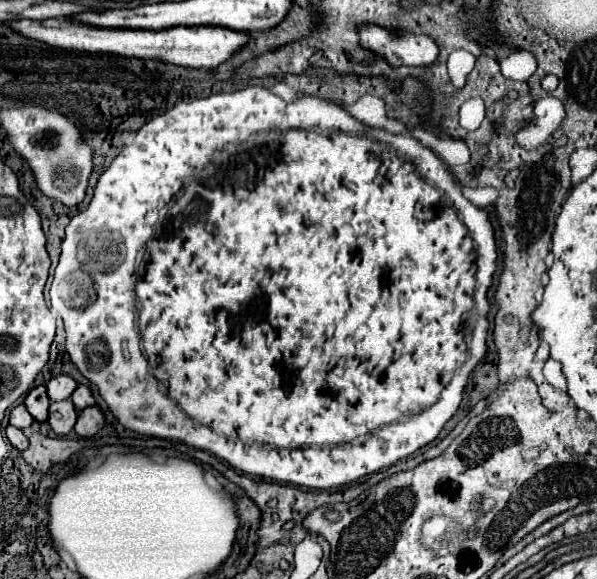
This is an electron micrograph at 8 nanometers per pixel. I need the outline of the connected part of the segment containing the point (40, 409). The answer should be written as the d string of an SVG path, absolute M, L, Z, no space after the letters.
M37 386L33 388L27 398L25 398L25 406L29 410L29 414L37 420L37 422L45 422L47 420L47 410L49 410L49 396L45 386Z

